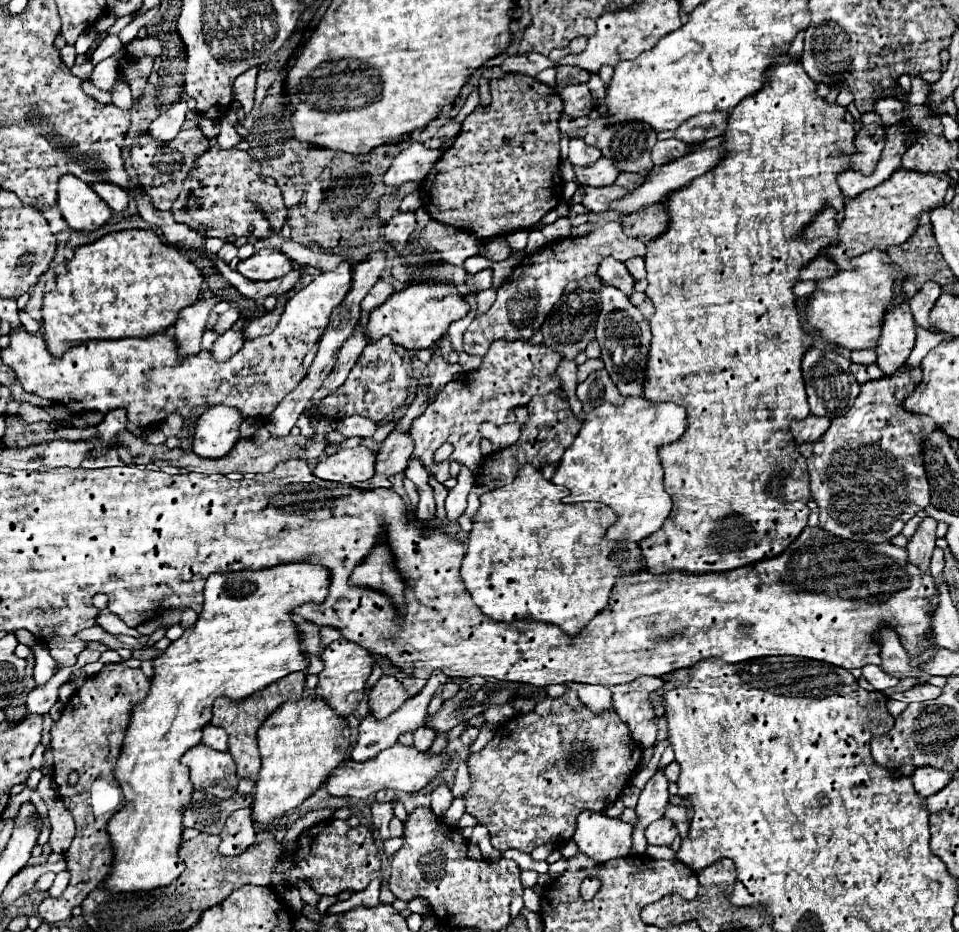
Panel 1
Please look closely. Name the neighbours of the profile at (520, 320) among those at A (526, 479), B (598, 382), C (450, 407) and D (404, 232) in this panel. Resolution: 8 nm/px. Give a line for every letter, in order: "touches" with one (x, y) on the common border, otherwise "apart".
A: apart
B: apart
C: touches (505, 340)
D: apart

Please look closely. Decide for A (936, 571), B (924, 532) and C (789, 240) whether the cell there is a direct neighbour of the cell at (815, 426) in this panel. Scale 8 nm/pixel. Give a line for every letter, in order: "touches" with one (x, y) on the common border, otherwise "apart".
A: apart
B: apart
C: touches (790, 428)

